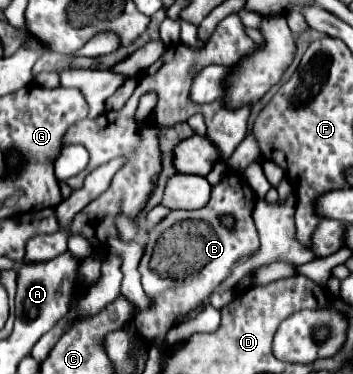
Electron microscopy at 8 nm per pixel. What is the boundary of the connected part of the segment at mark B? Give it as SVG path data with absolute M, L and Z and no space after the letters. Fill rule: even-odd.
M227 174L211 190L211 200L201 210L173 210L155 230L149 232L149 242L139 264L141 284L151 304L135 314L135 330L153 346L163 344L167 332L199 308L201 300L207 300L213 290L229 276L231 268L257 250L257 228L251 218L251 210L257 198L255 192L235 174ZM219 214L231 214L235 218L233 230L225 230L219 222ZM177 272L183 272L179 278Z

